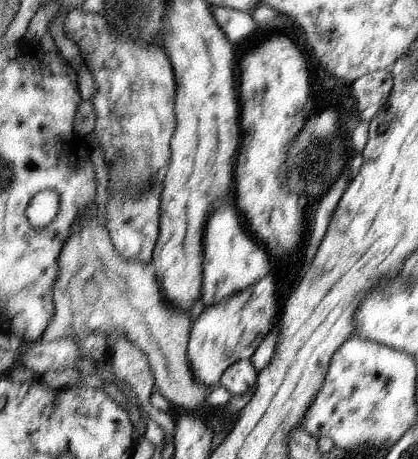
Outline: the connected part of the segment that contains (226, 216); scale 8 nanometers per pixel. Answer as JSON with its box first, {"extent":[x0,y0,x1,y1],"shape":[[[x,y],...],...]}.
{"extent":[202,197,271,307],"shape":[[[226,197],[223,204],[216,208],[205,226],[203,234],[202,297],[205,307],[215,306],[219,302],[247,290],[266,277],[271,271],[269,253],[259,247],[255,239],[245,231],[243,221],[235,209],[235,203]]]}

